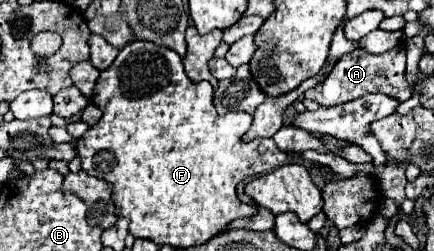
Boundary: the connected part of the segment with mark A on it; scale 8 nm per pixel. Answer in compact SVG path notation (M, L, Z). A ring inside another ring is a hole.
M404 43L396 45L394 49L390 49L382 55L374 55L364 49L356 49L356 51L342 55L338 59L336 67L332 69L332 73L322 83L308 89L304 93L304 97L316 101L322 107L336 107L340 103L348 103L348 101L358 99L368 93L384 93L398 101L406 101L412 97L412 89L406 81L406 47L404 47Z

